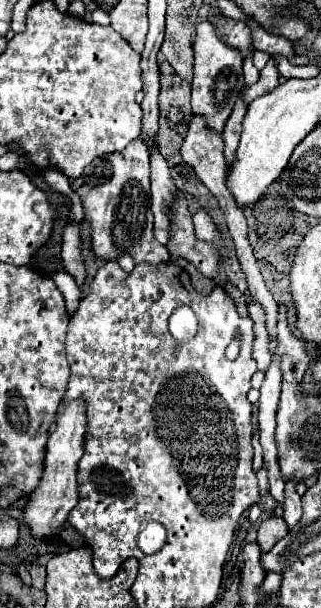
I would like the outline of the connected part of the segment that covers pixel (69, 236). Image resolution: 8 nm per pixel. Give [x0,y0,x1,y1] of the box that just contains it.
[61,224,87,290]

